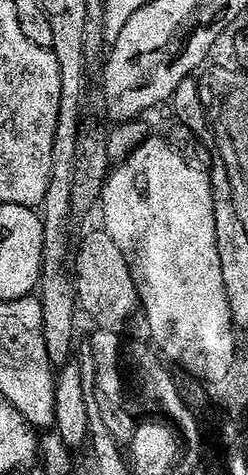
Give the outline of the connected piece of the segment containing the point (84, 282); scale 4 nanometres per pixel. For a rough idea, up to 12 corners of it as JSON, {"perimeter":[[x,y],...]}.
{"perimeter":[[97,228],[74,254],[79,309],[99,329],[147,331],[128,261]]}

